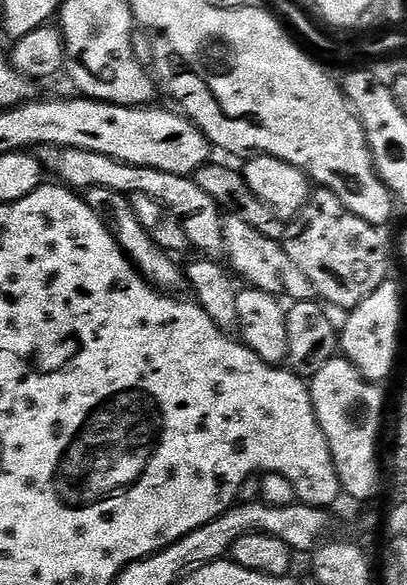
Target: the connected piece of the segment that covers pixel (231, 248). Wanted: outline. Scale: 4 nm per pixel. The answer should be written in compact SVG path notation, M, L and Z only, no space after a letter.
M224 217L223 249L230 269L242 281L244 278L248 287L269 292L273 297L288 303L310 302L316 297L313 284L309 284L309 276L305 276L305 272L301 272L301 268L293 264L293 259L289 257L289 252L285 252L282 242L274 242L269 240L269 236L261 236L261 232L257 232L257 228L249 228L245 220Z

